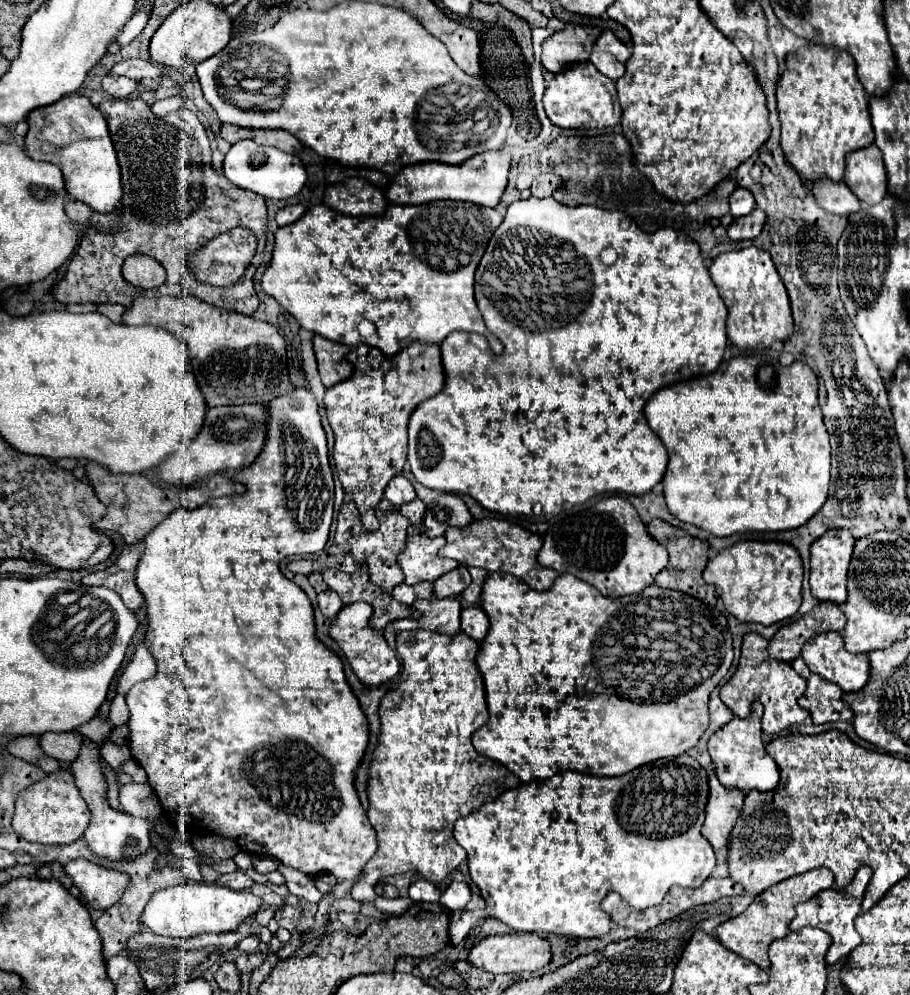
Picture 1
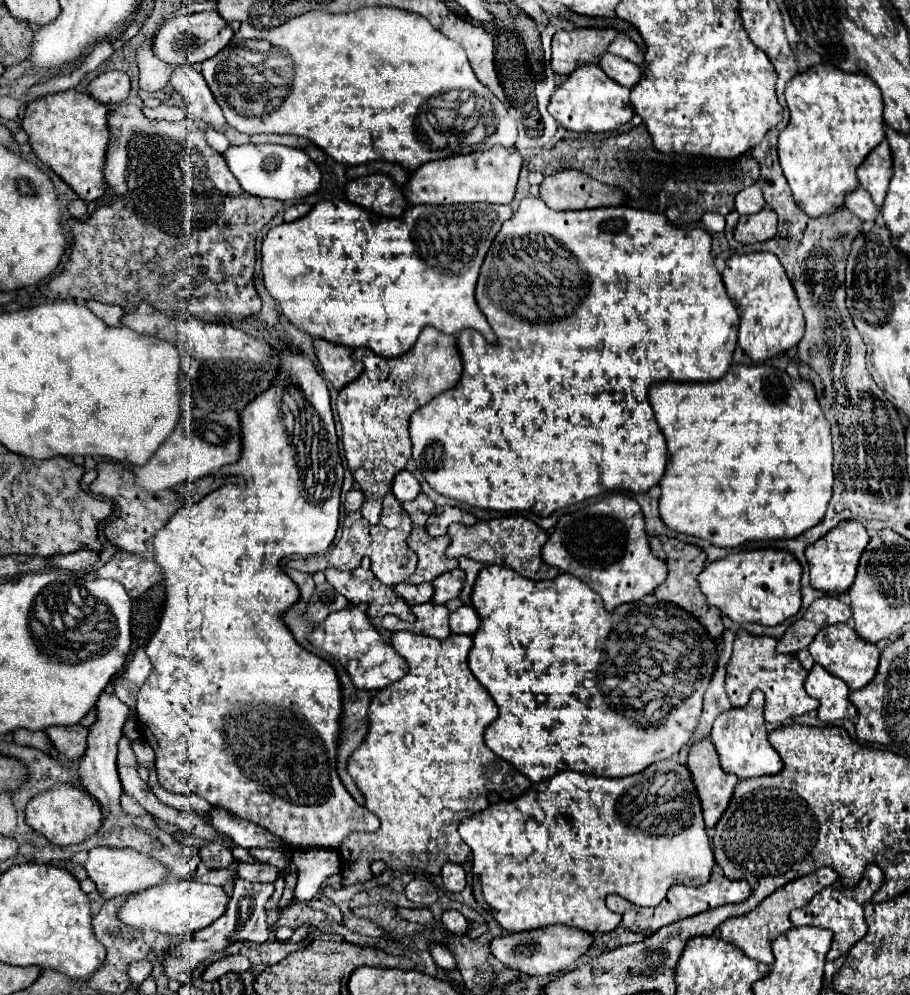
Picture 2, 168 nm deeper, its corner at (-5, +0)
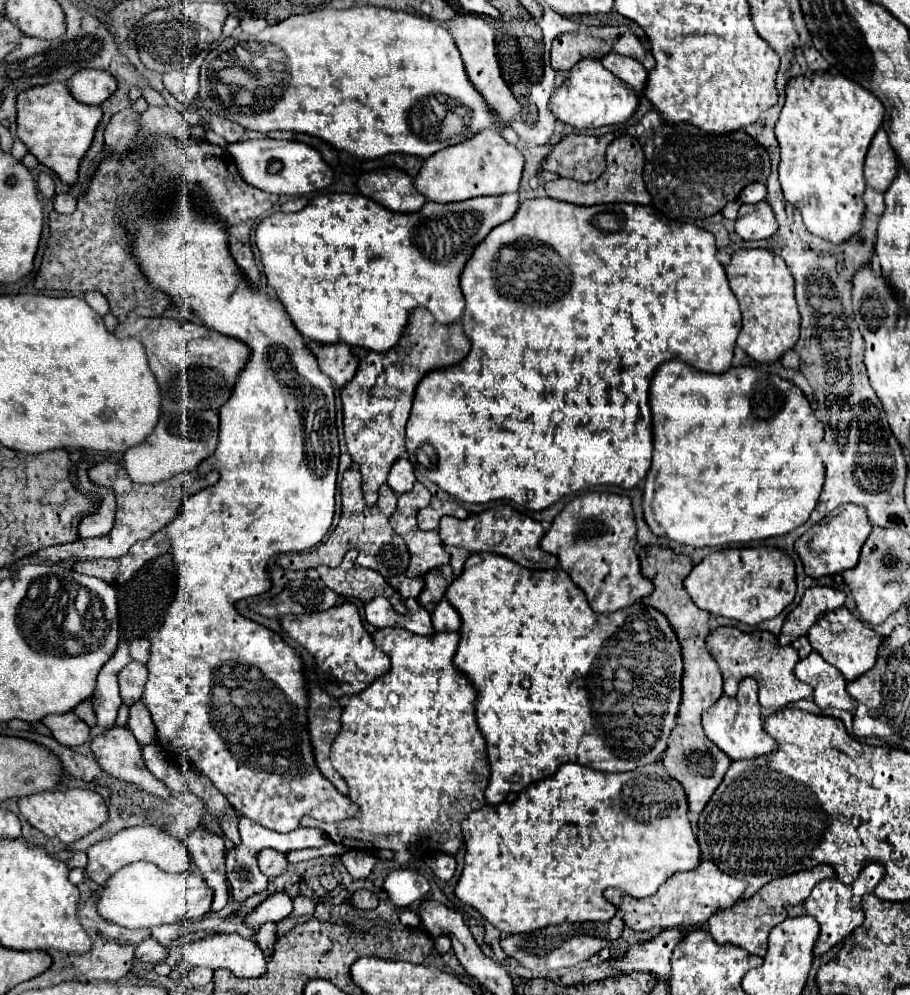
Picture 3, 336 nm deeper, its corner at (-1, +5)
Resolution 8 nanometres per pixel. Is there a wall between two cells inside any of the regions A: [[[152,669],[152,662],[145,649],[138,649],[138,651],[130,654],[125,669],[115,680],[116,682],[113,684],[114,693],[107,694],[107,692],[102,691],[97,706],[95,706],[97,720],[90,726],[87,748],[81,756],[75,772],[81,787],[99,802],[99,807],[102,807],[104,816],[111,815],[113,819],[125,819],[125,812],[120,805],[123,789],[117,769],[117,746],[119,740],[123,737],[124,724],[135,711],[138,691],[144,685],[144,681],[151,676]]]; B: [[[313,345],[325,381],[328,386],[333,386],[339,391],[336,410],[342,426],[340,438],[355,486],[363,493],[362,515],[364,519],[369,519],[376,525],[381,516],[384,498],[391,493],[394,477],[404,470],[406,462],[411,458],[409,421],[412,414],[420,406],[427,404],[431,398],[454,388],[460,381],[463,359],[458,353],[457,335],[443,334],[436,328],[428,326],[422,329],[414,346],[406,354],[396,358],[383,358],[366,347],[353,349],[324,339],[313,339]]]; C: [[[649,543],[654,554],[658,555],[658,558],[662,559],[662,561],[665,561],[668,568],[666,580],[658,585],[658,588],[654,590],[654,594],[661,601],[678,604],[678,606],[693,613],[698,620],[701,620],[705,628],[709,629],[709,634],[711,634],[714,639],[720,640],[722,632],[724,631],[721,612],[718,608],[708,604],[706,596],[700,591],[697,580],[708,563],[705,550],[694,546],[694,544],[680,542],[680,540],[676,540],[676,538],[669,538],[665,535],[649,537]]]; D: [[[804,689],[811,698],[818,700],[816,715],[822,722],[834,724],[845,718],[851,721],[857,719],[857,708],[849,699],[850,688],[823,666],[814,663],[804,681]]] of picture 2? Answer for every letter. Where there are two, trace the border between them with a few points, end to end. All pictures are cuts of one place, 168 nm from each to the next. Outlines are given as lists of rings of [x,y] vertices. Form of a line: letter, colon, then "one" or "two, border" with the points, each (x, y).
A: two, border (114, 692), (129, 707), (132, 713)
B: two, border (353, 349), (352, 355), (361, 362), (363, 370), (352, 381), (346, 383), (338, 390)
C: one
D: one

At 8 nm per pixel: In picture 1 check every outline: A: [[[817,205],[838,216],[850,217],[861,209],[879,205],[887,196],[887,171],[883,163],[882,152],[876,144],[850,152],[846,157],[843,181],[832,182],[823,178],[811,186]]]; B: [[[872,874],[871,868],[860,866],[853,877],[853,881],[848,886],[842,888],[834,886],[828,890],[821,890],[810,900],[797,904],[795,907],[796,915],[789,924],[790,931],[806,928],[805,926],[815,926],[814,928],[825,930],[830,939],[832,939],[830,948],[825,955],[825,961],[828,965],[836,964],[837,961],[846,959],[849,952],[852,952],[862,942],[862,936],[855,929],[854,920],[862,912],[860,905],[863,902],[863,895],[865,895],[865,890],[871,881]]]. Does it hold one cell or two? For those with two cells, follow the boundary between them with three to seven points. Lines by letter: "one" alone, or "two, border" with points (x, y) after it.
A: two, border (843, 180), (853, 194), (863, 207)
B: one

